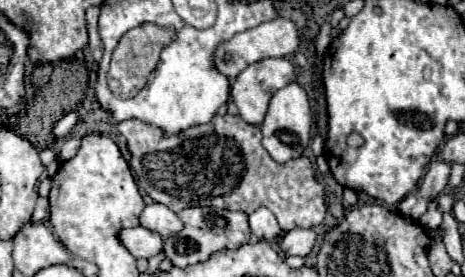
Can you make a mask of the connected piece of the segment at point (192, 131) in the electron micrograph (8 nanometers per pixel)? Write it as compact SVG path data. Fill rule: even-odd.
M216 115L210 123L190 127L178 135L166 135L164 131L146 125L142 121L122 121L118 123L118 131L128 139L128 149L132 153L130 169L134 171L138 185L156 201L172 209L174 213L196 207L196 205L208 205L208 207L220 207L228 211L242 211L252 213L258 207L268 207L276 219L282 231L292 231L296 227L318 227L324 221L326 215L326 201L324 201L324 187L314 177L314 167L310 159L298 157L288 161L286 165L278 165L270 159L266 149L260 145L262 133L258 125L244 123L238 115Z

